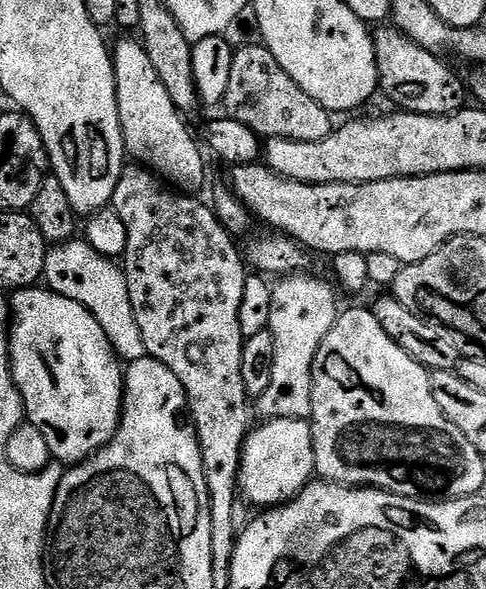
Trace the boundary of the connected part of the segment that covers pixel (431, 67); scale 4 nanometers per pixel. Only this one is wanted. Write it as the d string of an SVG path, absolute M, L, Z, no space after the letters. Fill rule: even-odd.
M378 26L373 29L372 35L374 37L374 49L376 50L376 66L378 67L378 86L381 95L386 95L388 99L394 103L401 111L404 112L415 112L416 114L428 114L429 116L451 116L453 112L461 112L463 108L467 107L468 104L468 88L462 85L462 80L445 64L443 57L436 52L430 52L424 46L420 46L412 38L408 38L399 28L393 26Z

